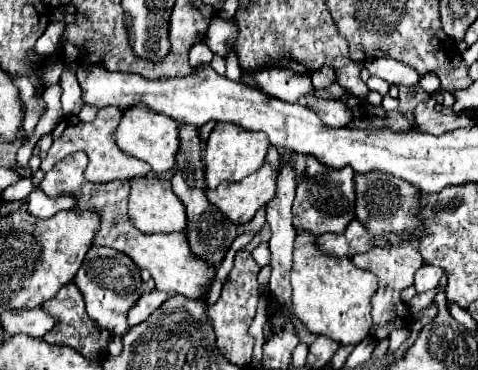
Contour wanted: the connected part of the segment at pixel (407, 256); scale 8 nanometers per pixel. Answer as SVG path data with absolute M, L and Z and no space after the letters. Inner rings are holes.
M405 241L405 243L393 245L393 247L391 245L387 245L387 247L373 247L367 253L353 257L353 263L359 269L371 271L379 279L379 289L373 295L373 327L371 327L371 335L375 339L387 339L393 329L407 327L405 315L407 315L409 307L399 299L399 293L405 287L413 285L415 271L423 265L421 255L417 253L417 245L419 245L417 241Z

